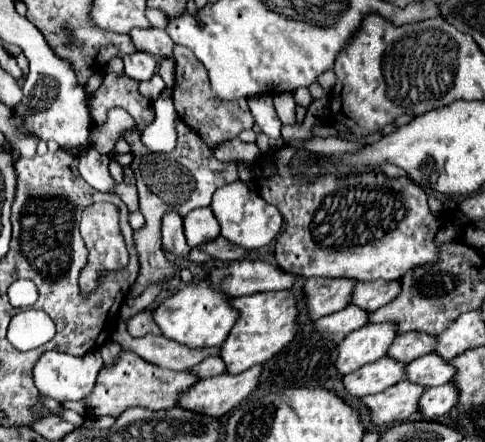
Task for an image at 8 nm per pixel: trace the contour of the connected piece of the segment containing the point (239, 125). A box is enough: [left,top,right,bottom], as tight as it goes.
[172,46,254,150]

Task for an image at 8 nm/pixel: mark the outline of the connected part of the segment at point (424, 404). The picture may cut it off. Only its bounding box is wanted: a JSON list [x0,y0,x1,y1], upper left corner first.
[420,382,460,420]

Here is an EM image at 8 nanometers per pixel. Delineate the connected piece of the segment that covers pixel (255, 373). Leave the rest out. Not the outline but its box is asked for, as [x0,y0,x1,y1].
[178,366,262,416]

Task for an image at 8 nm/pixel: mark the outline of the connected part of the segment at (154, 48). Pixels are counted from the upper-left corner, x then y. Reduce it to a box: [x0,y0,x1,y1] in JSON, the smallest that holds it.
[130,28,174,58]

